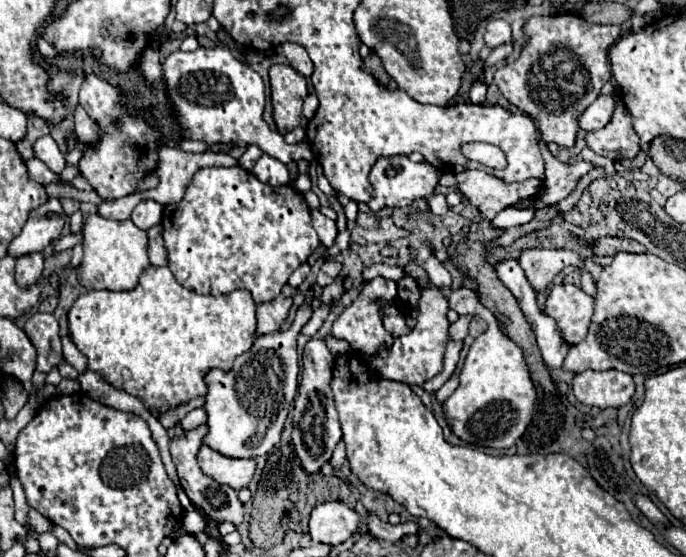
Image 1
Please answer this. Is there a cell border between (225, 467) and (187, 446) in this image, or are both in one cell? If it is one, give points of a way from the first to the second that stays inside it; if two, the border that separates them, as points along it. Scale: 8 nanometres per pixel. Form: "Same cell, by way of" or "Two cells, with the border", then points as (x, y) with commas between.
Two cells, with the border (203, 445), (196, 457), (200, 469), (208, 477), (216, 481), (216, 483), (228, 485), (228, 487), (232, 487), (237, 492)

